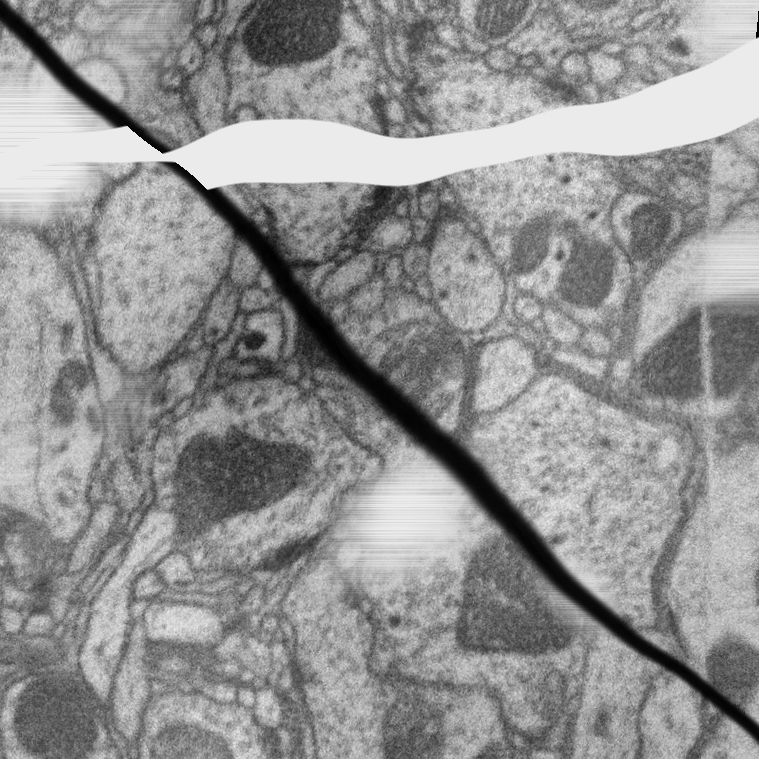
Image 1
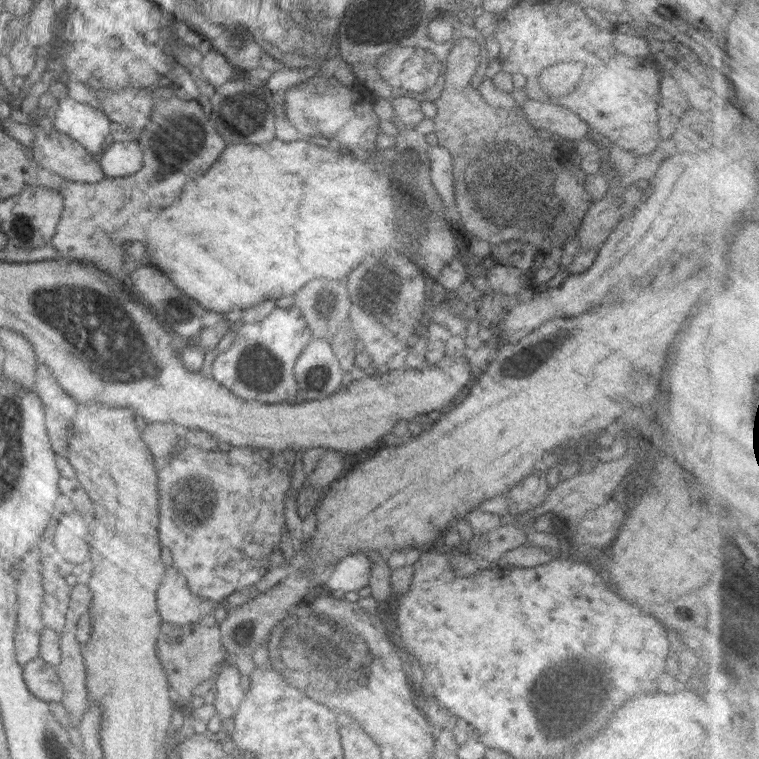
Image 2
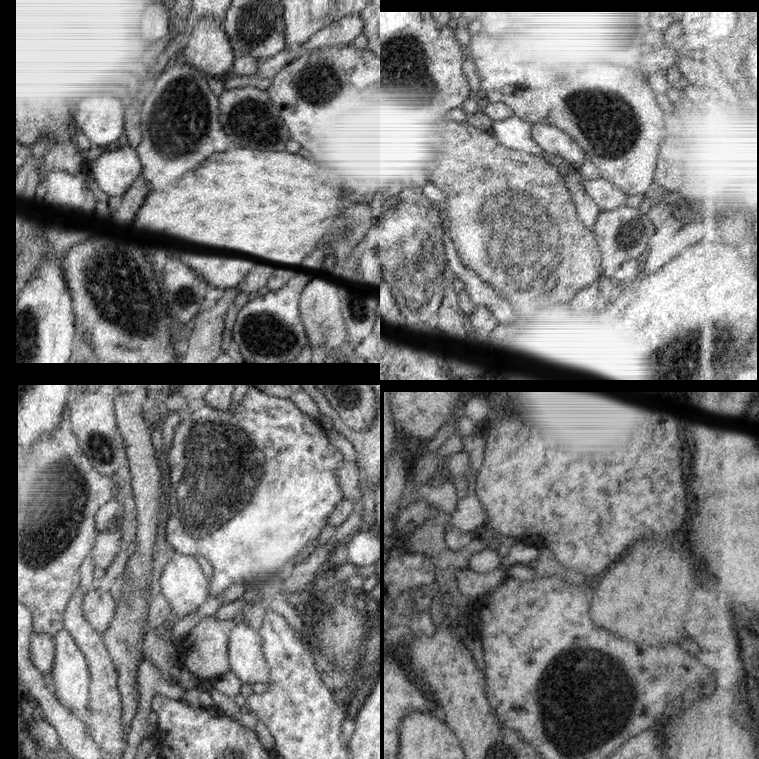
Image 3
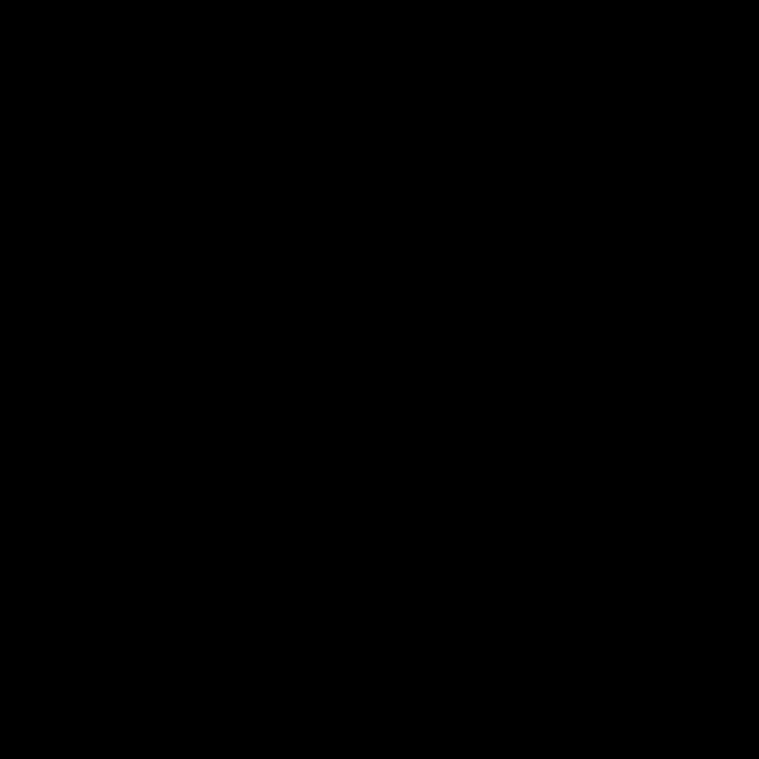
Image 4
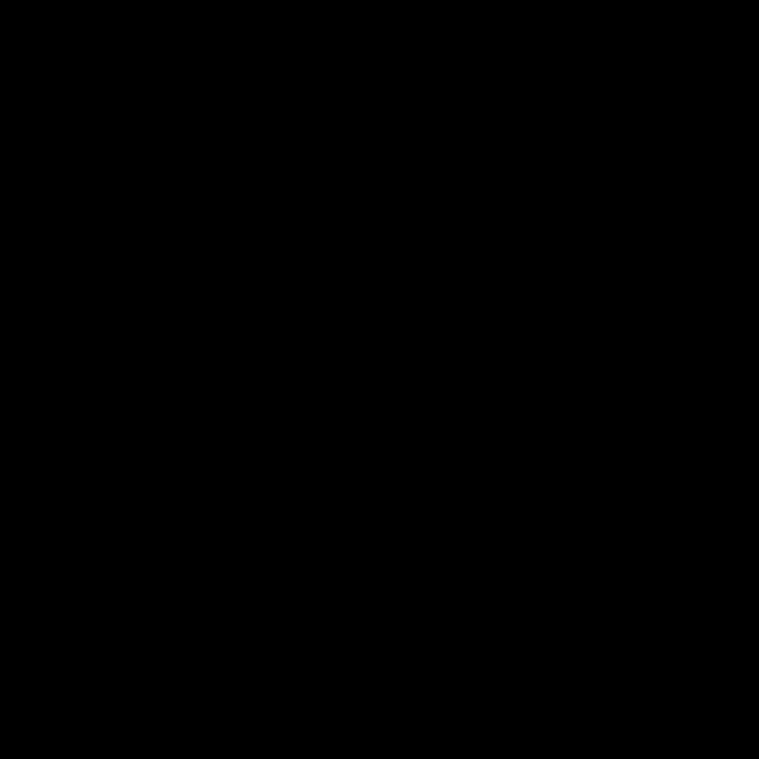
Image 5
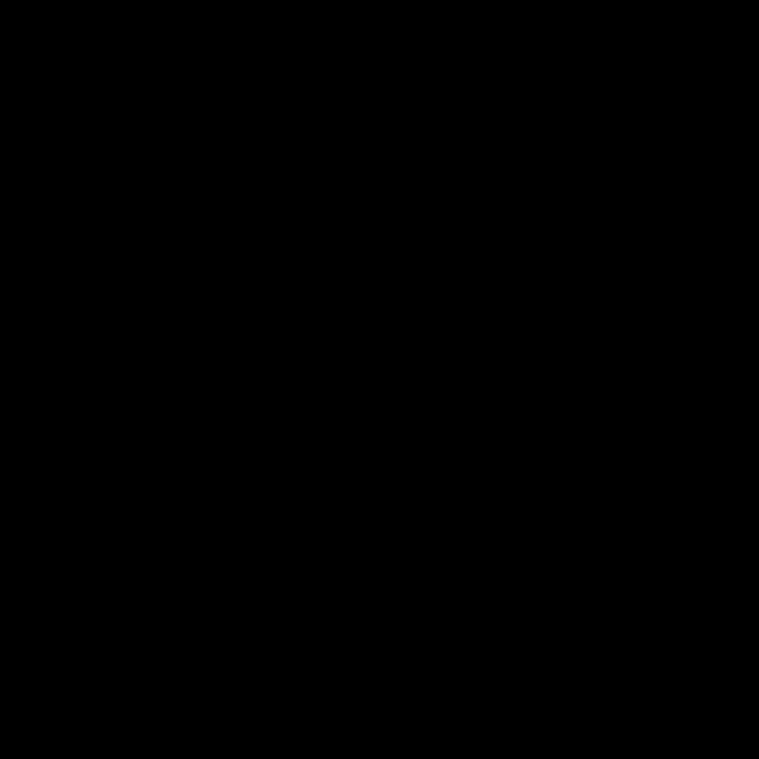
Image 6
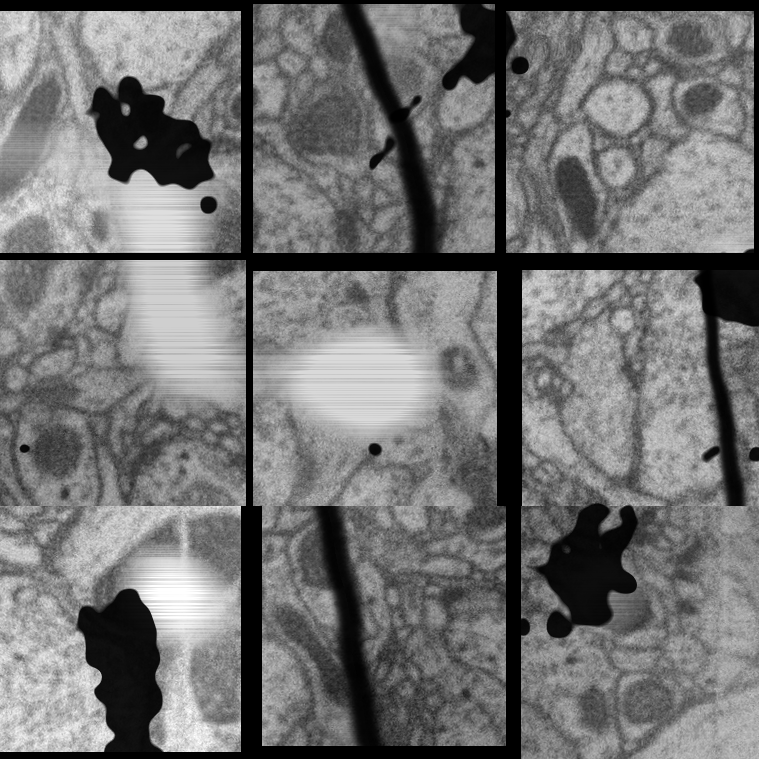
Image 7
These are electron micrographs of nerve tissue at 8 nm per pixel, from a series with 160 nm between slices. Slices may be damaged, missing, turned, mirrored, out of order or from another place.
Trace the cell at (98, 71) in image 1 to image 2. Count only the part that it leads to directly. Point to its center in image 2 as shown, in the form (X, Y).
(76, 121)

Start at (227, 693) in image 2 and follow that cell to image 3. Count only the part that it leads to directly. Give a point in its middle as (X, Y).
(247, 662)

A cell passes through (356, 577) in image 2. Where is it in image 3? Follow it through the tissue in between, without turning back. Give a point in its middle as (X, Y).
(366, 548)

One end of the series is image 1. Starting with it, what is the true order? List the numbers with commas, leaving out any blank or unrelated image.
1, 7, 3, 2

